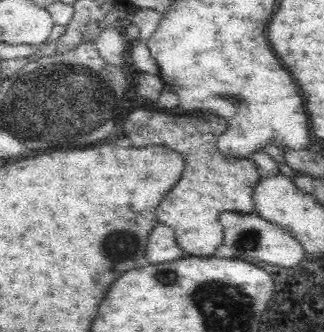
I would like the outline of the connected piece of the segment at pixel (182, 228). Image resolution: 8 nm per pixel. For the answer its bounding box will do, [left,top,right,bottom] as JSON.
[126,110,265,258]

